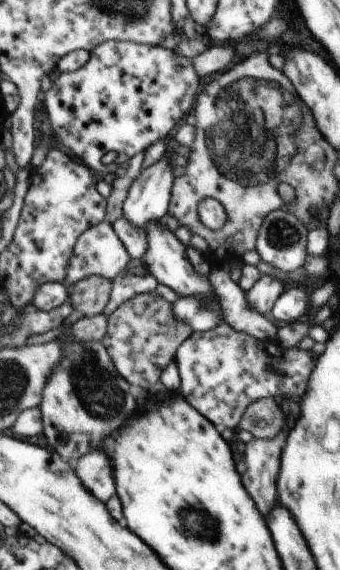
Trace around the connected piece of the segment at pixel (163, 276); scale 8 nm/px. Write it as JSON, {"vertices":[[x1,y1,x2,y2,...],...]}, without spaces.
{"vertices":[[151,221,151,223,147,223,143,229,145,229,145,237,147,237,147,251,145,251,145,255,141,257,141,263,145,265,147,275,153,275,153,277,157,279,159,285,167,285,167,287,171,287,171,289,179,295,179,299,189,299,189,297,213,299,215,293,213,293,213,285,211,285,209,277,201,277,201,273,197,273,197,269,193,269,191,261,187,261,187,257,185,257,185,253,183,253,183,249,187,249,187,247,181,245,181,241,173,235,173,231,161,227,159,221]]}

